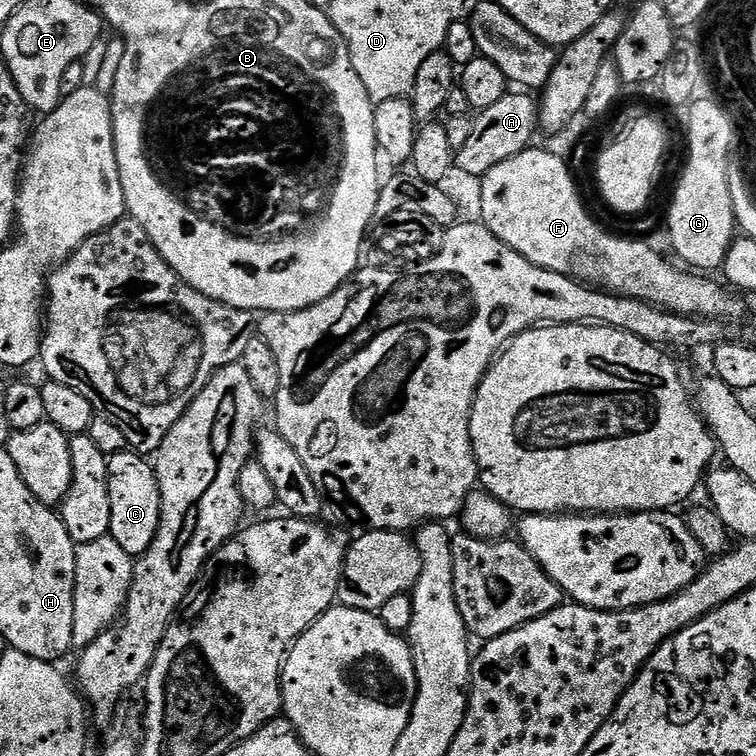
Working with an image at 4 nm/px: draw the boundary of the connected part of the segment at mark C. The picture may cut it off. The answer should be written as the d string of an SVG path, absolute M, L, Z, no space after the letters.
M135 450L111 453L108 456L110 486L110 535L128 556L139 558L154 542L160 525L160 487L156 469Z

